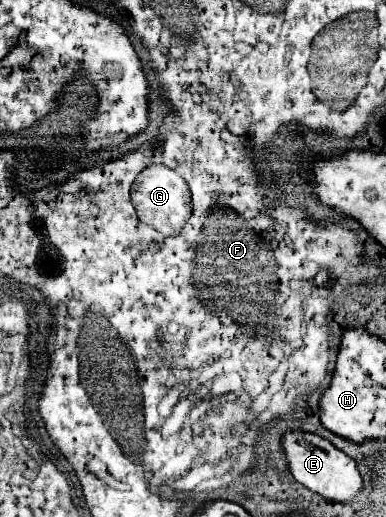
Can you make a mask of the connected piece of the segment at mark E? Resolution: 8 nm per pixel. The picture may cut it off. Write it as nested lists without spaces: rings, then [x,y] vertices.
[[[290,431],[284,435],[282,443],[286,449],[286,459],[288,459],[292,475],[296,477],[296,481],[306,485],[310,491],[314,491],[330,501],[350,501],[352,497],[356,497],[362,491],[364,479],[362,479],[354,459],[350,459],[340,449],[336,449],[330,441],[326,441],[318,435],[312,435],[312,433]]]

